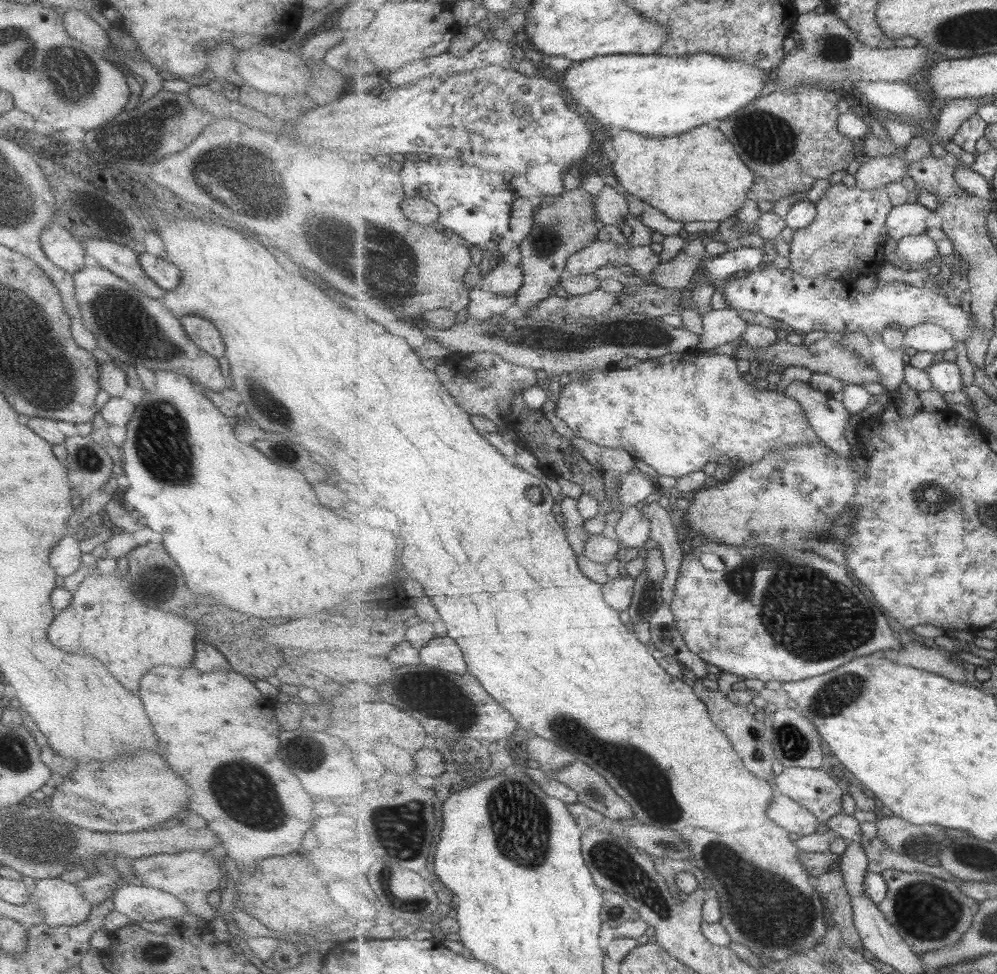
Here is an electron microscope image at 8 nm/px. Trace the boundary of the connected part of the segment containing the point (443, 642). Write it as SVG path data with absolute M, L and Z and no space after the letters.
M449 636L430 640L421 650L422 663L431 670L443 670L458 675L467 674L468 664L459 643Z

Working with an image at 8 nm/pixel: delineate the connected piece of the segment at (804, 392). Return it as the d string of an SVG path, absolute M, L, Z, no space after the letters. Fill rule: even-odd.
M794 382L787 390L787 396L791 398L805 398L805 410L807 420L815 432L819 432L824 444L831 450L837 450L837 454L850 461L851 444L845 438L845 428L849 420L849 411L843 402L839 402L832 393L817 392L809 383Z

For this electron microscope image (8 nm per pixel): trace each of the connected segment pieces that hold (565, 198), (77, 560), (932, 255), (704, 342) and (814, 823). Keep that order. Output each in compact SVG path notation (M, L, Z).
M580 186L577 190L565 189L552 202L537 206L535 226L519 244L524 285L516 295L516 307L511 310L513 319L535 310L535 306L553 294L553 289L560 284L566 272L568 260L597 240L599 226L593 198L591 193Z
M63 536L59 542L51 548L48 562L53 568L53 573L59 577L69 576L75 573L81 566L82 553L79 550L79 541L71 536Z
M928 233L919 236L906 236L897 242L897 256L913 267L937 263L940 248Z
M731 307L708 311L703 314L701 320L703 332L698 350L715 350L726 344L733 344L742 338L749 324Z
M776 793L771 799L767 816L801 837L815 833L821 826L819 819L807 807L783 793Z

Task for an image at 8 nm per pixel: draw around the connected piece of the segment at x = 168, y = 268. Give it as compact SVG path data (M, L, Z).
M148 253L137 255L140 267L143 272L153 281L159 288L165 291L173 290L180 281L180 270L164 258L156 257Z

